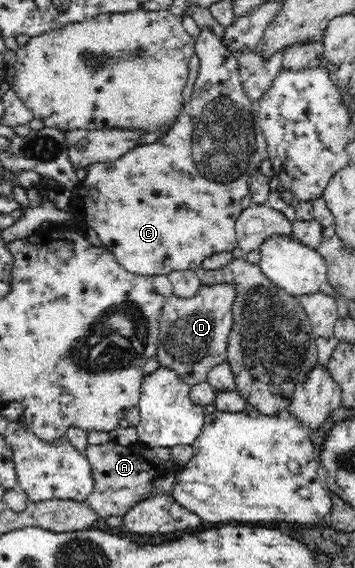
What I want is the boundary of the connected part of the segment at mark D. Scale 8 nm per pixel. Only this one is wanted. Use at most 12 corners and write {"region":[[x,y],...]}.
{"region":[[231,283],[166,297],[156,369],[188,385],[225,361]]}

